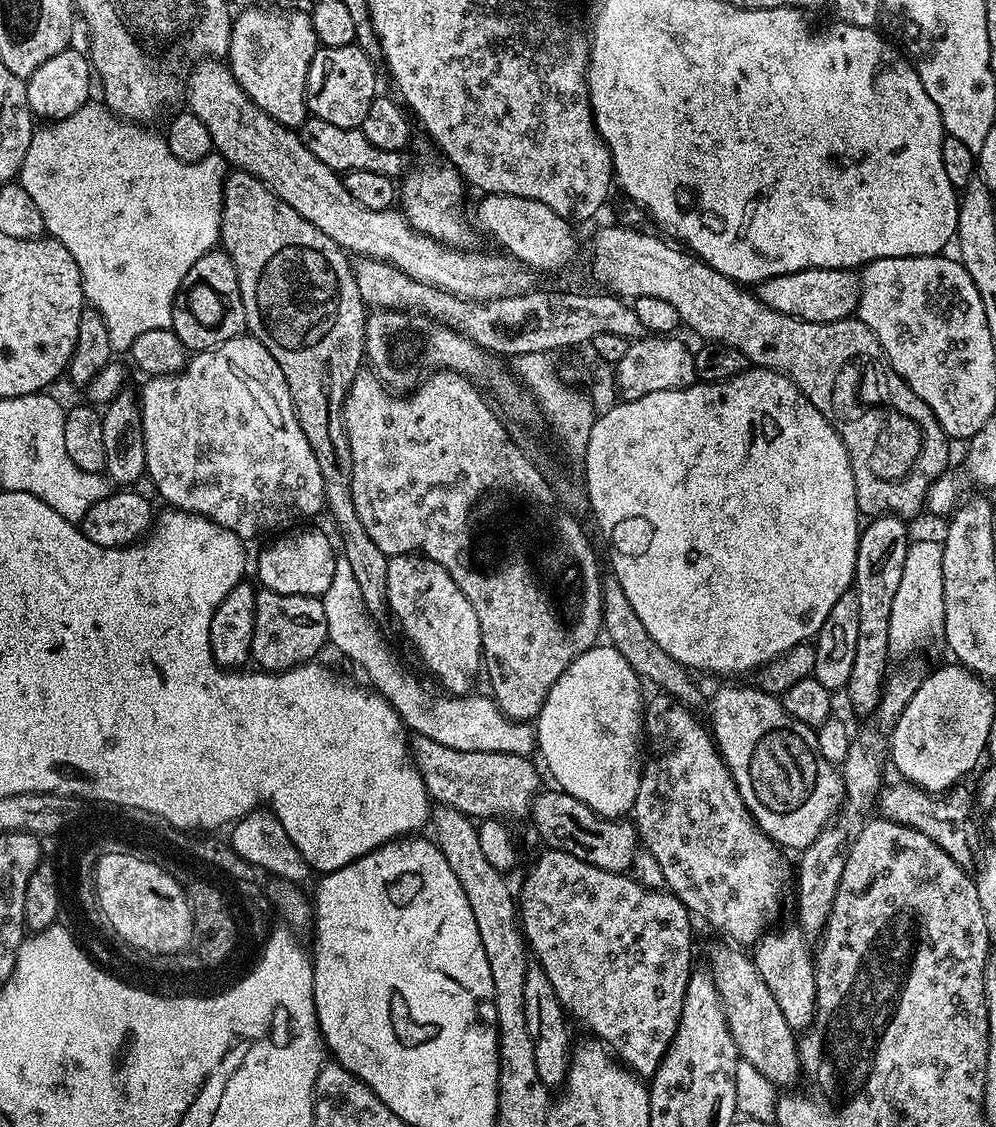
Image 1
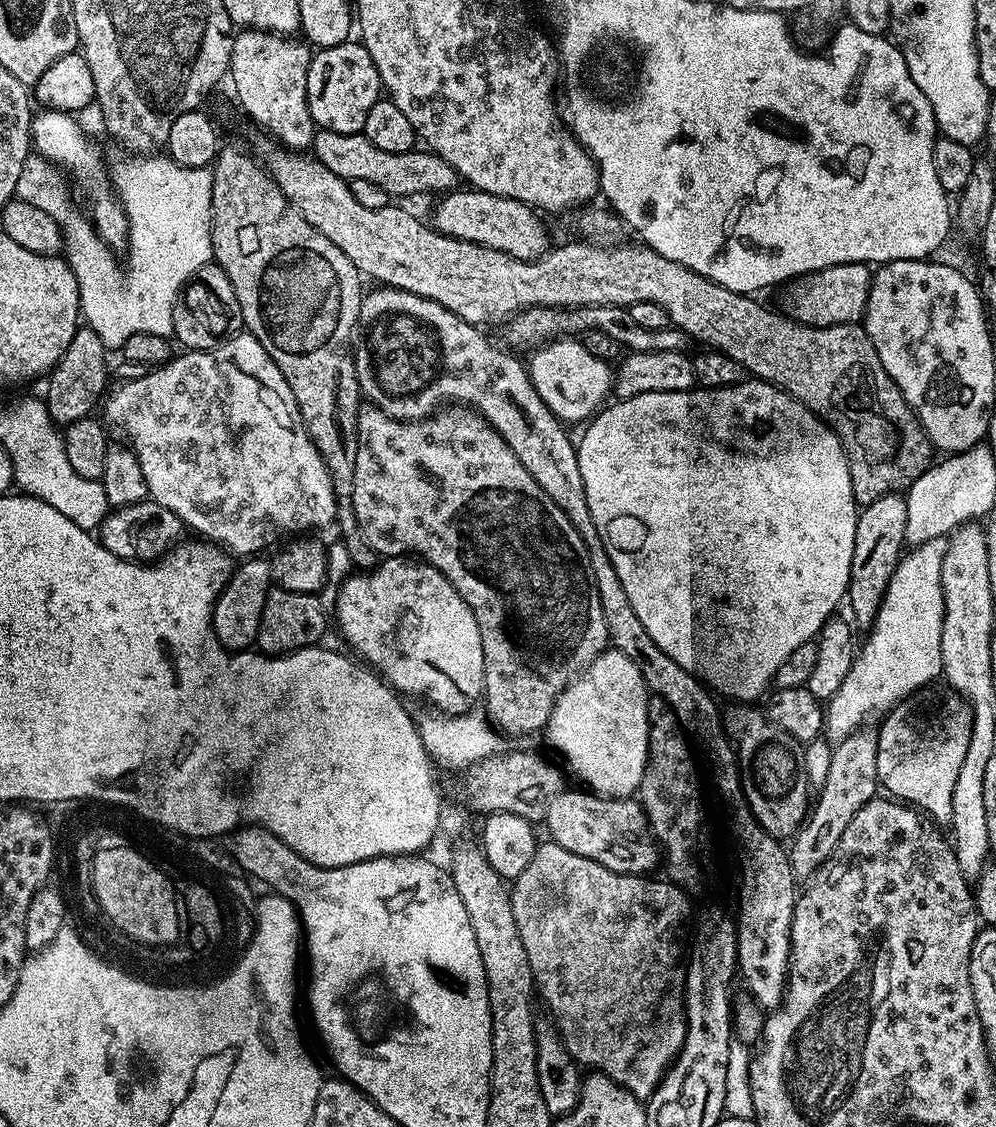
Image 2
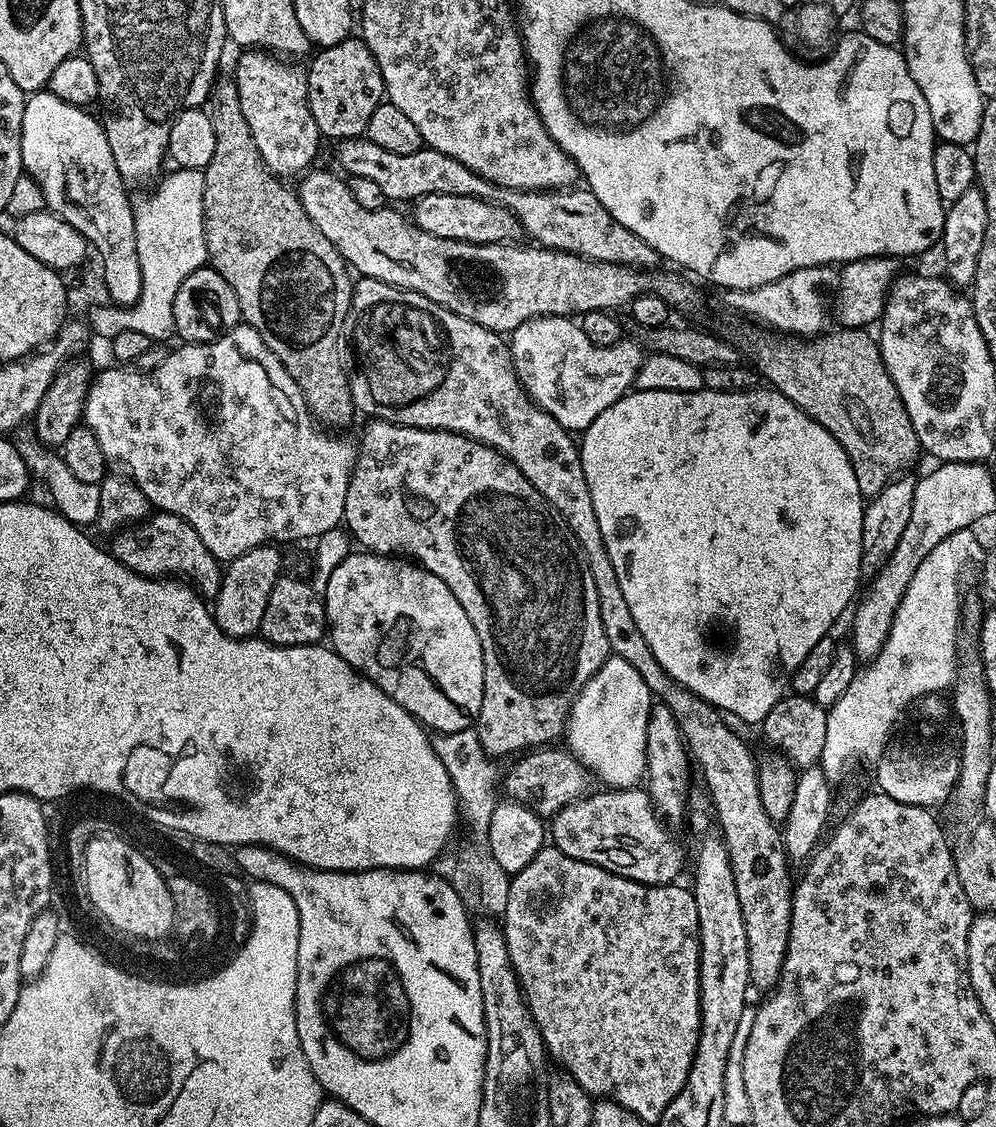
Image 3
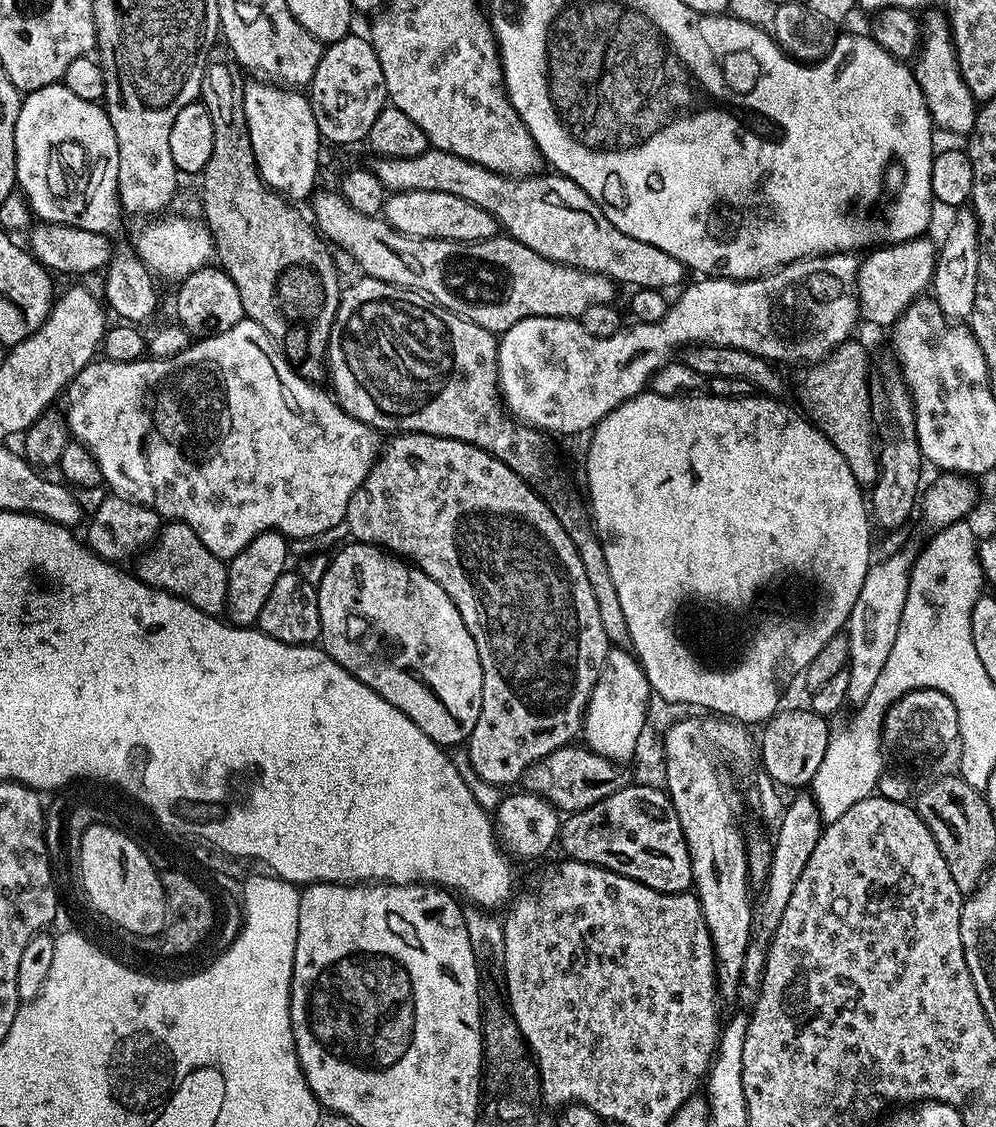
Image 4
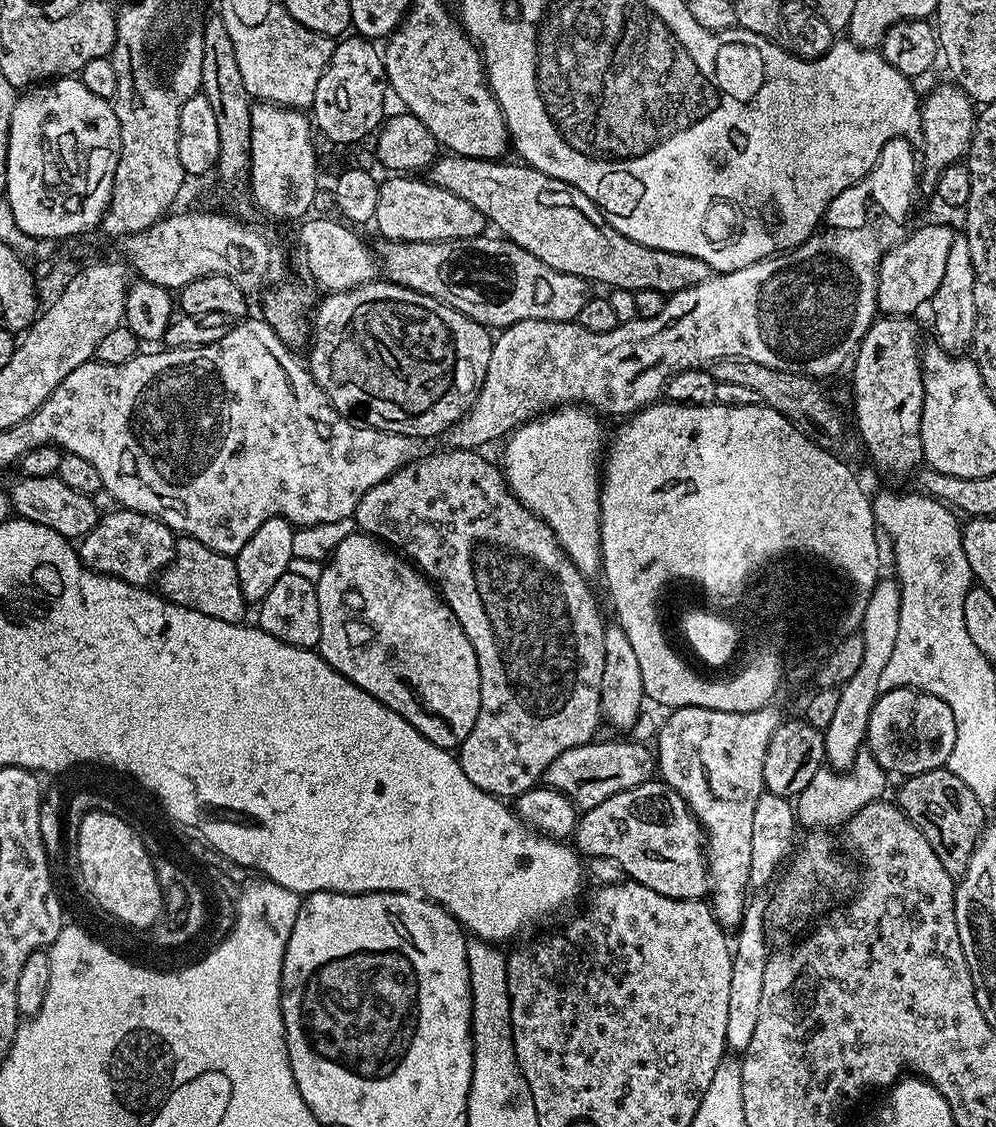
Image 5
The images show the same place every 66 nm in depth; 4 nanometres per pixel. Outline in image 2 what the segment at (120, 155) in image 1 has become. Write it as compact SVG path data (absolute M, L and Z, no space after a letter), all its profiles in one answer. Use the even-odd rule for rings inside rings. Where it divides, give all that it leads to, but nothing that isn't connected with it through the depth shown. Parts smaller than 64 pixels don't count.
M29 154L22 166L22 174L18 174L15 199L38 206L39 210L44 210L59 223L63 230L64 257L74 270L75 280L78 282L81 317L87 327L102 339L105 348L120 350L133 334L171 337L173 304L180 288L201 266L211 263L212 169L182 166L167 154L124 154L113 168L111 165L110 179L116 195L120 197L120 203L124 205L127 218L126 274L114 258L113 249L97 235L91 219L82 212L80 216L79 210L72 205L72 200L68 197L69 181L53 161L39 154Z

